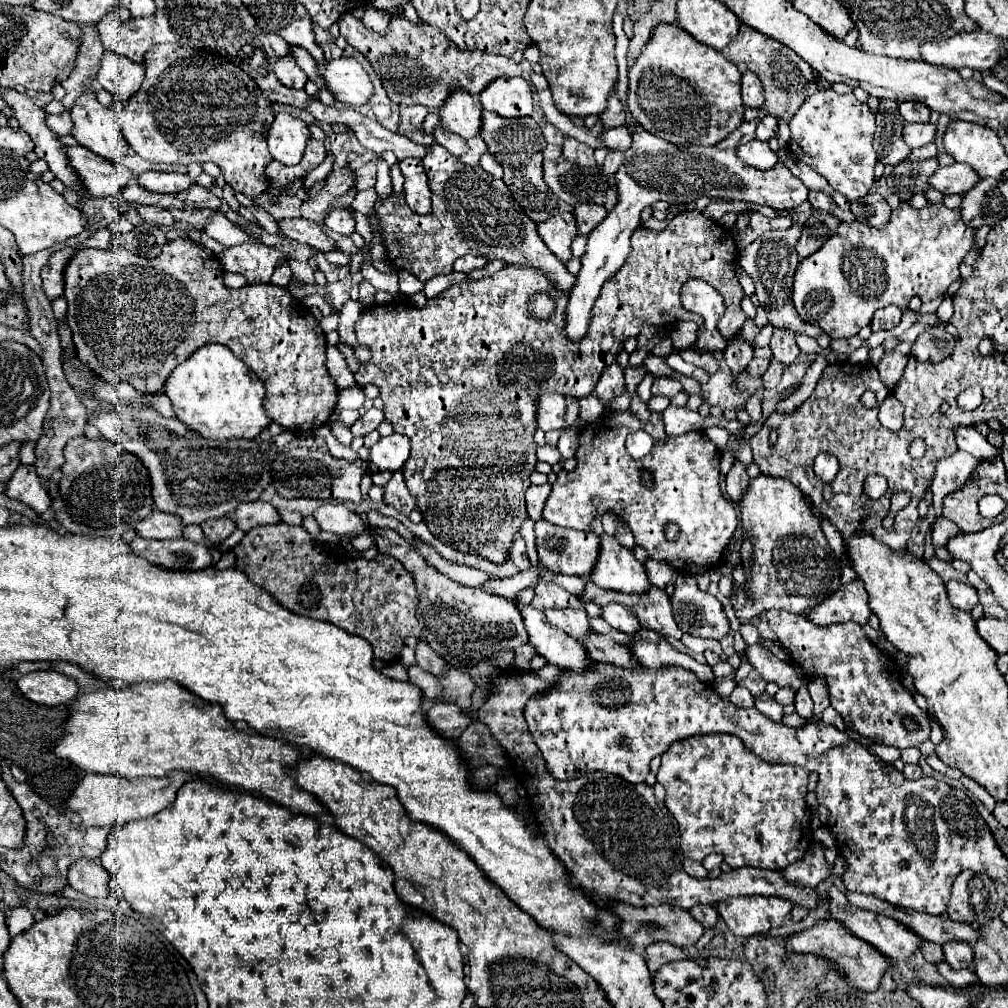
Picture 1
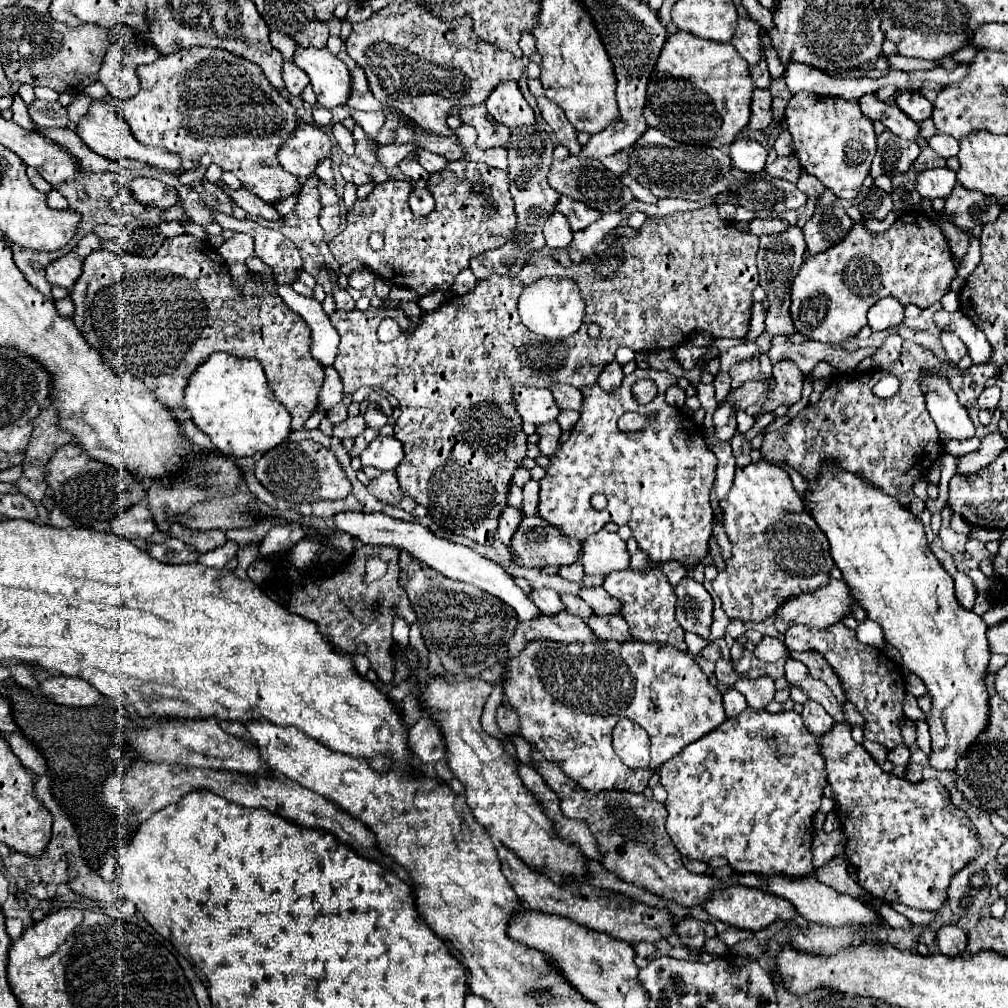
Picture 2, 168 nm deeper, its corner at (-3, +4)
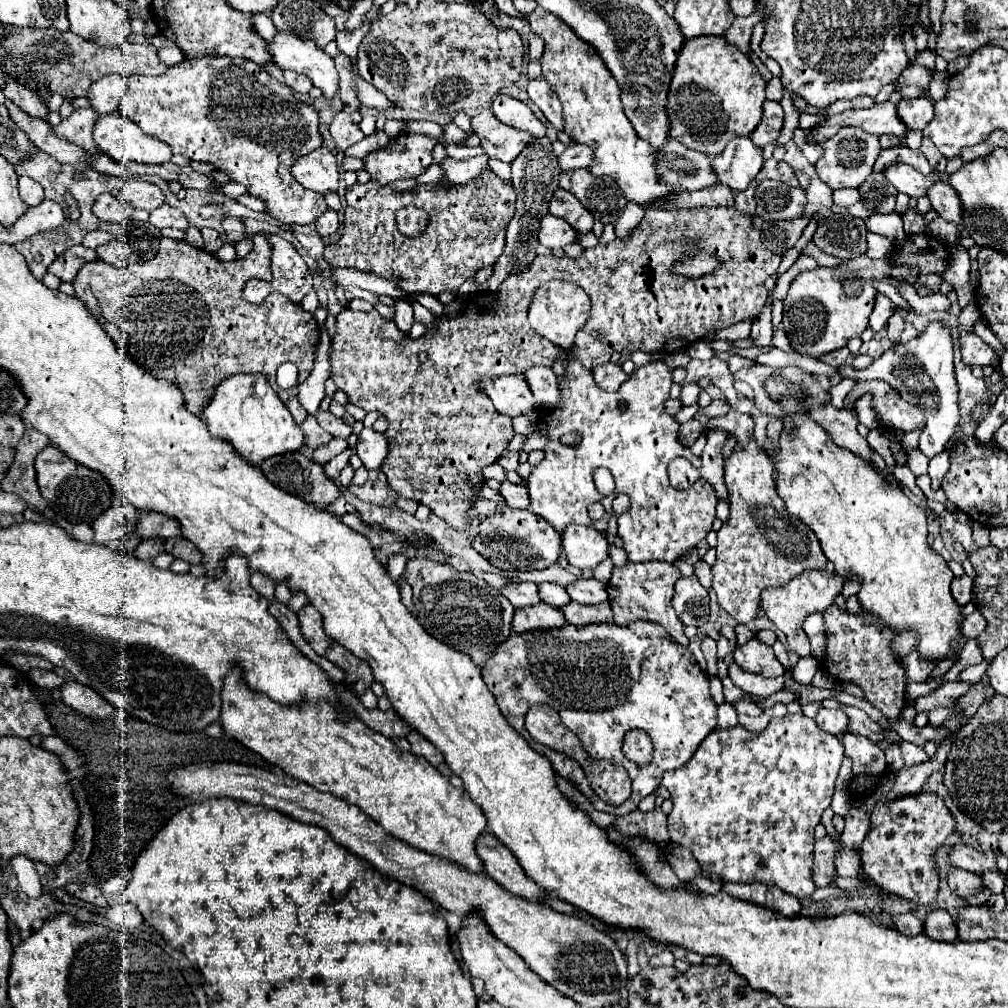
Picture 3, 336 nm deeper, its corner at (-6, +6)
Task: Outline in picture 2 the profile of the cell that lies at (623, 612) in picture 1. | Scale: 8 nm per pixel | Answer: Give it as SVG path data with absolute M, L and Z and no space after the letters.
M600 586L598 588L582 588L578 594L582 600L586 600L598 616L620 616L622 614L622 602L614 596L608 596Z

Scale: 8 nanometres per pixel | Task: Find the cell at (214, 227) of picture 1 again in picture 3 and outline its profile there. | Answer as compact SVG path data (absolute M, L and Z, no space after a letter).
M119 110L97 118L93 138L103 154L113 156L121 164L163 164L172 157L172 150L165 142L143 134L139 126L129 122Z

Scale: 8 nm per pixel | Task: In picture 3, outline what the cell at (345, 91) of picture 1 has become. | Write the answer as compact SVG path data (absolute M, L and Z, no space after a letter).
M277 32L273 40L267 42L267 52L271 54L271 60L277 68L309 76L311 82L321 88L323 96L333 96L339 90L339 74L335 70L335 62L329 54L317 48L315 42Z

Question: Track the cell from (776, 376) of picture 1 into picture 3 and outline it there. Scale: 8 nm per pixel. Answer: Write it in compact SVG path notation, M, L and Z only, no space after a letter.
M713 400L707 408L703 408L699 414L701 416L705 416L705 418L717 418L717 416L723 416L723 414L727 414L729 412L729 404L727 402L723 402L723 400Z

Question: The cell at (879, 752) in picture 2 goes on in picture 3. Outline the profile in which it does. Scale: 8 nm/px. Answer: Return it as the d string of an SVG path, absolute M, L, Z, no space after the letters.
M845 732L843 736L843 748L845 748L845 756L851 758L853 762L853 774L869 774L873 778L879 778L885 774L887 770L887 762L885 762L885 754L883 750L873 744L871 740Z

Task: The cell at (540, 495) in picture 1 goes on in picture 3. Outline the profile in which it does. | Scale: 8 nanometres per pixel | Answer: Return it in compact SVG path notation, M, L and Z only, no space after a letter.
M501 482L499 494L503 502L509 508L527 508L529 506L529 494L523 484L511 484L511 482Z

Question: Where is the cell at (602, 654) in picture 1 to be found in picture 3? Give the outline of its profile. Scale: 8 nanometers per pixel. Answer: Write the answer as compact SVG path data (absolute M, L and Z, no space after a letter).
M535 604L535 606L525 606L525 608L517 608L515 616L513 616L513 632L521 634L533 628L555 628L555 626L563 626L565 616L561 614L559 608L549 606L549 604Z

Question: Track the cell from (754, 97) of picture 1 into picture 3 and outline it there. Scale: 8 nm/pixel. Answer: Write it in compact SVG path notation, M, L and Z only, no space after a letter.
M767 100L761 124L751 134L753 144L763 148L763 146L775 142L779 138L779 134L781 134L781 126L783 126L783 108L781 108L781 104Z

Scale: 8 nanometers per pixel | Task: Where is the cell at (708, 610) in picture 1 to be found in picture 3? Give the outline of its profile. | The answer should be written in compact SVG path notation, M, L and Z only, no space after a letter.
M697 576L677 580L671 604L685 626L703 626L709 620L709 594Z

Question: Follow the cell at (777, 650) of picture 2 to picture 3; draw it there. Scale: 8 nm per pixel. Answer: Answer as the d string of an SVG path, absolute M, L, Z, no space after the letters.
M751 638L747 644L737 646L733 656L735 656L735 662L747 672L753 672L753 674L759 674L765 678L777 678L777 676L785 674L785 668L775 658L773 648L763 644L757 638Z

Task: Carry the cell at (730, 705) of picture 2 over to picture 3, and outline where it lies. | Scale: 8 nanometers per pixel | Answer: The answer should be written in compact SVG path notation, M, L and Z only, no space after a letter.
M721 704L719 710L717 710L717 726L715 730L725 730L725 728L731 728L737 724L737 712L731 704Z

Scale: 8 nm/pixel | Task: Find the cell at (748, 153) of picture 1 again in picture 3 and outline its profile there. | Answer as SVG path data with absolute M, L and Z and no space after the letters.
M733 138L729 146L711 158L711 168L719 182L733 192L743 192L763 166L763 150L755 148L751 138Z

